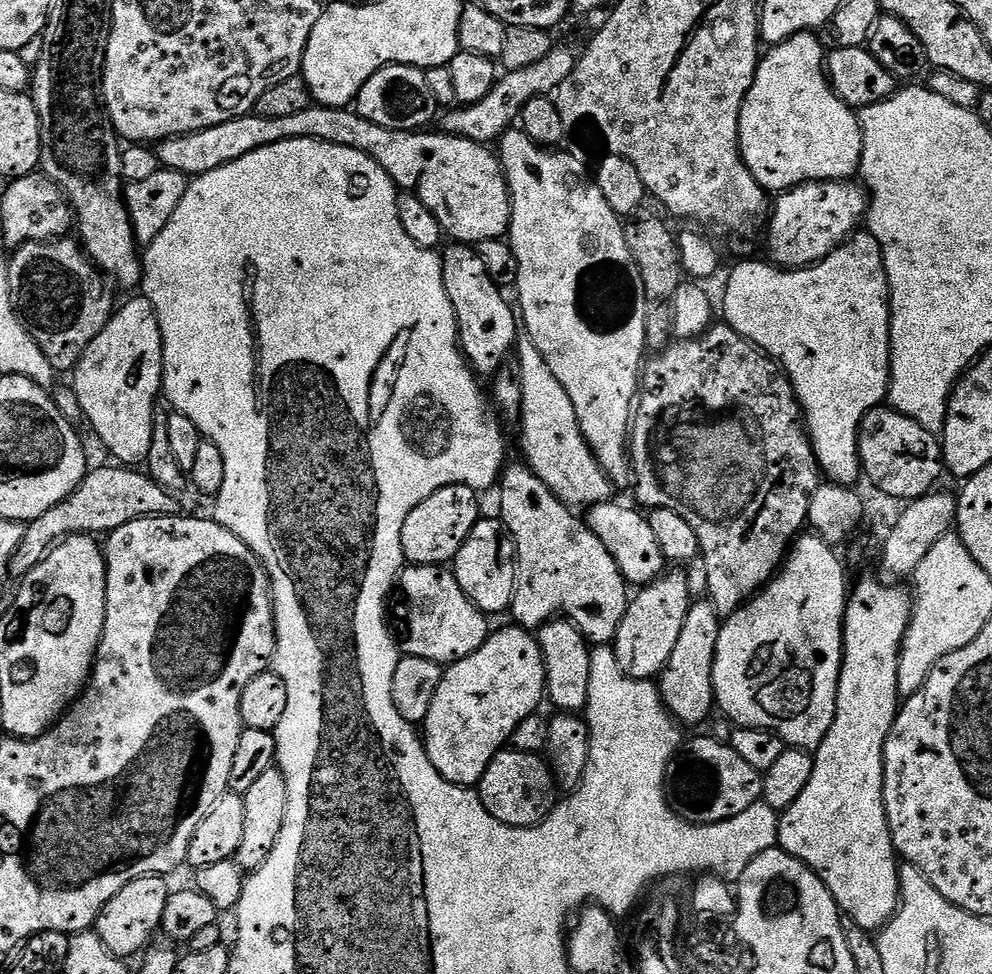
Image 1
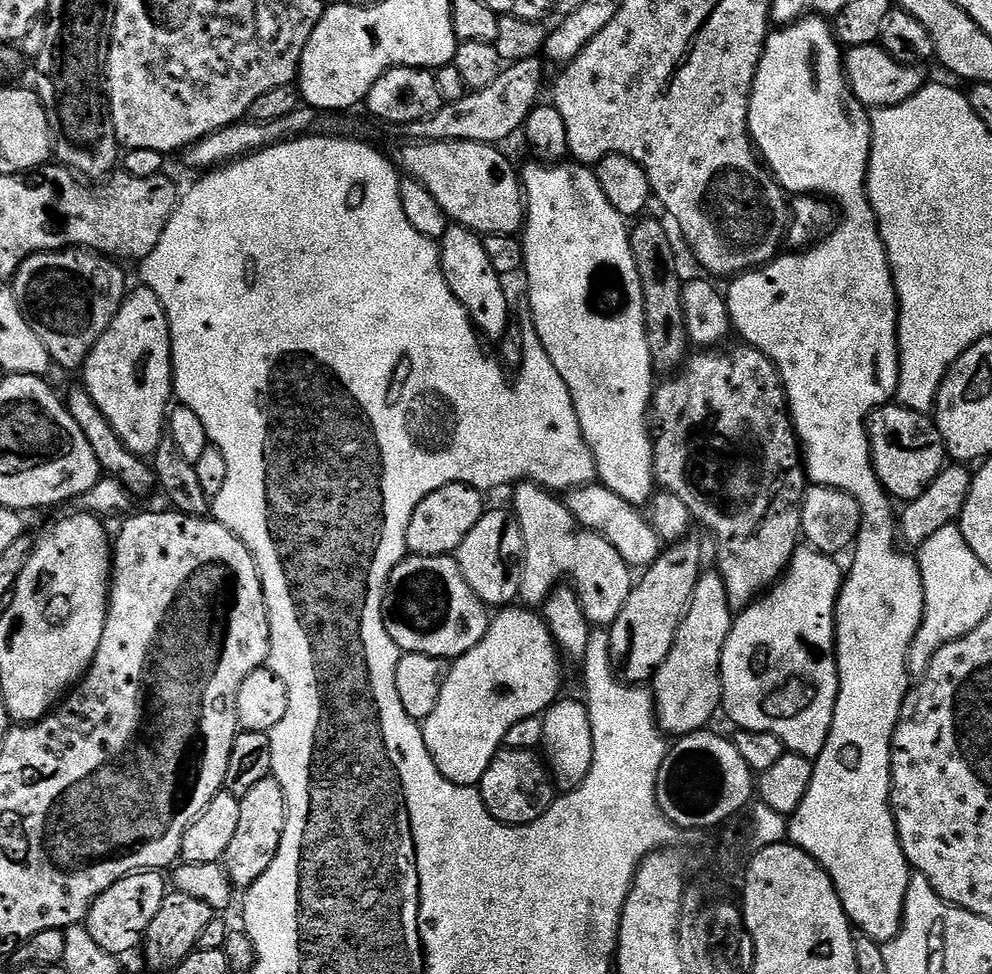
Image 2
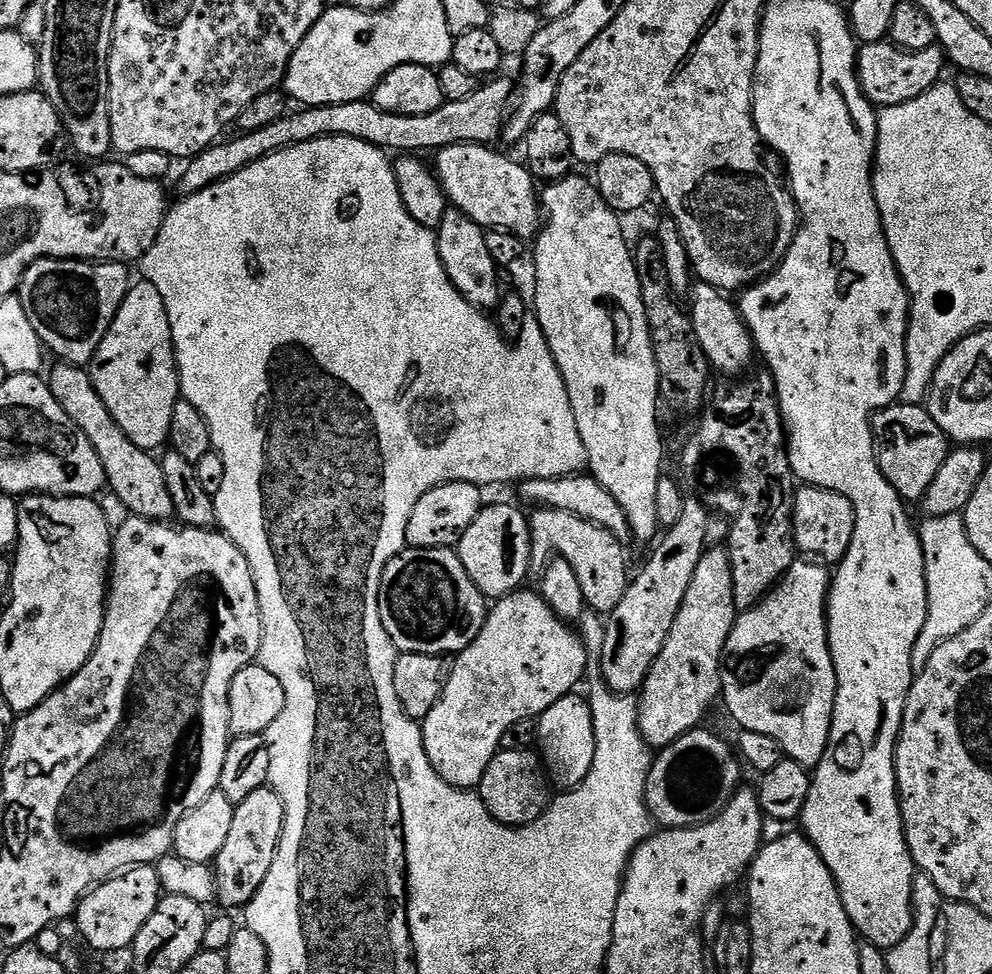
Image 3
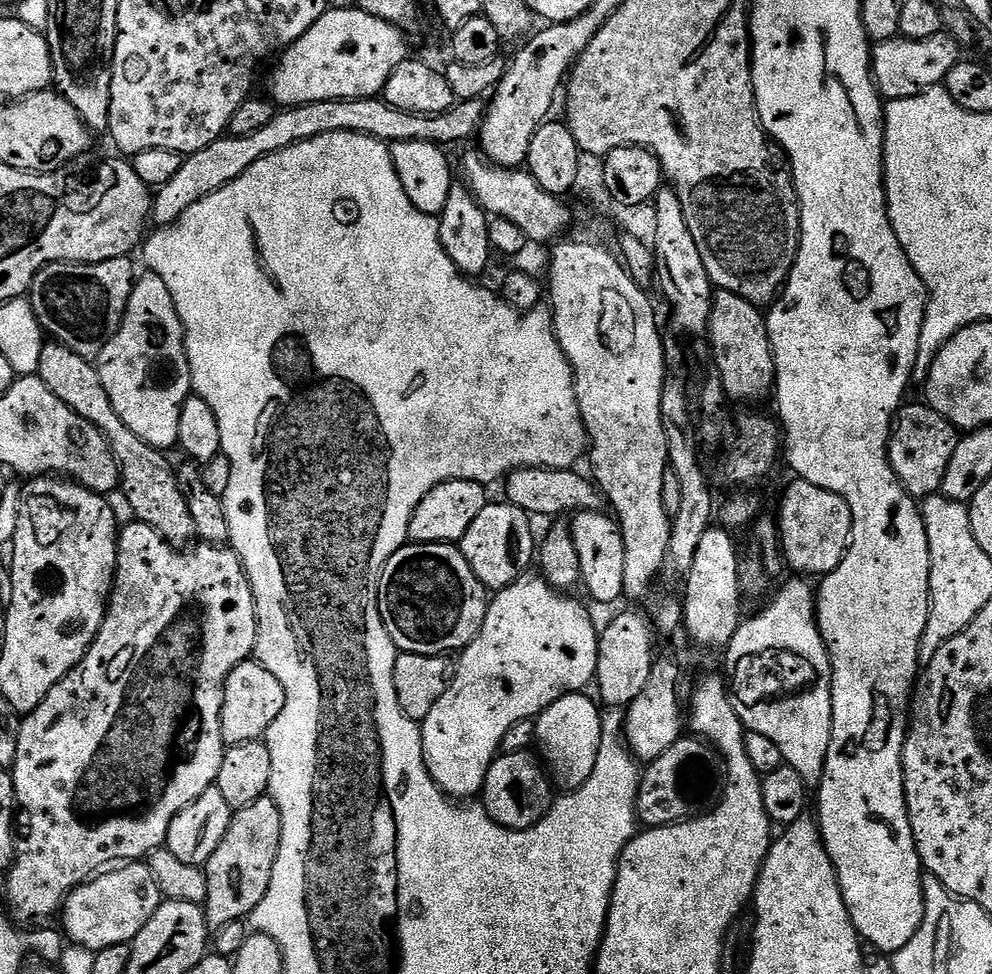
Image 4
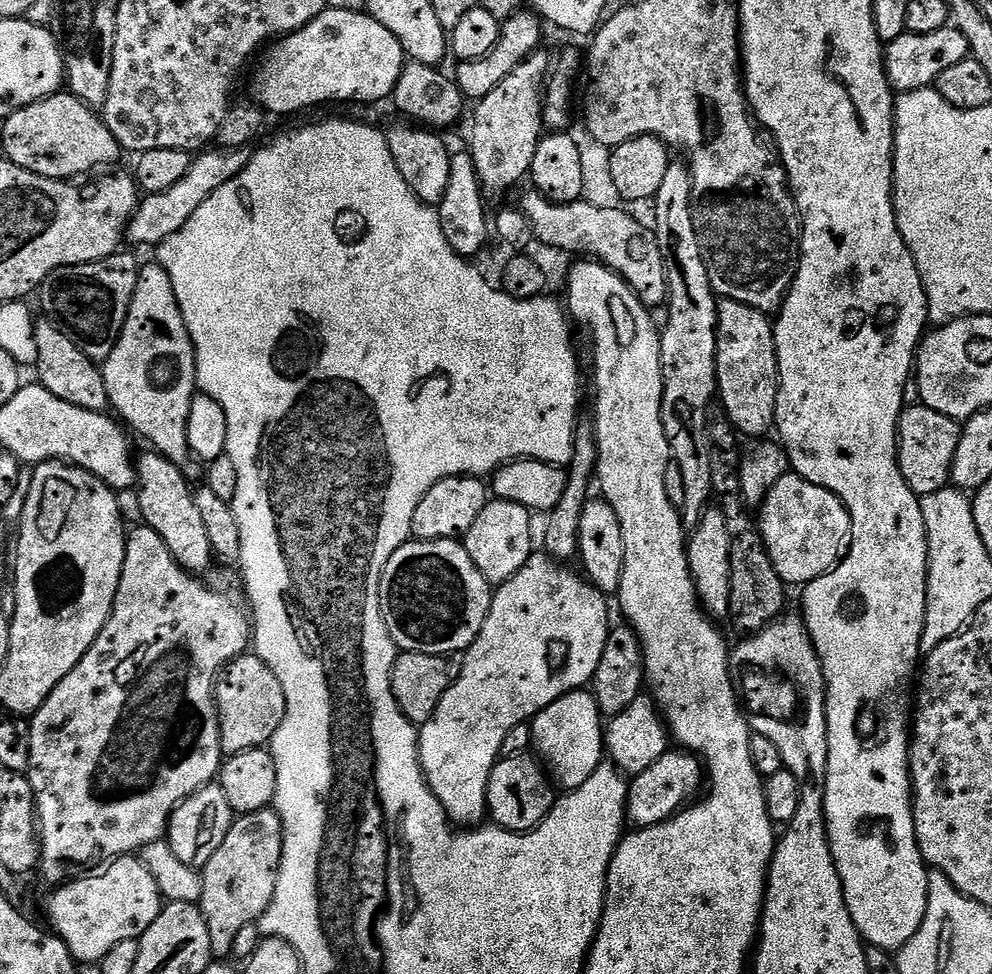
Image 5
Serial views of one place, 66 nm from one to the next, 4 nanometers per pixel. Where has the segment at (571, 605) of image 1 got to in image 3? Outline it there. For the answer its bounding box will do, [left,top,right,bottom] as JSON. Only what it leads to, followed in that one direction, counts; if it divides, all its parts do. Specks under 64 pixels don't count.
[531,508,630,614]

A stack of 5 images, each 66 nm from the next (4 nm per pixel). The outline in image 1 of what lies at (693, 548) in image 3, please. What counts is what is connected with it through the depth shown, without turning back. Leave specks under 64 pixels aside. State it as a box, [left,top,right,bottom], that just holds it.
[614,571,690,680]

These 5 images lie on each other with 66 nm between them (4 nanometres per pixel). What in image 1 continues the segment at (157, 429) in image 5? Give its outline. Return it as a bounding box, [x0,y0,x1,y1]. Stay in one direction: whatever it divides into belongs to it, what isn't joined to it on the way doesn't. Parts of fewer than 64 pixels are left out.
[71,294,164,466]

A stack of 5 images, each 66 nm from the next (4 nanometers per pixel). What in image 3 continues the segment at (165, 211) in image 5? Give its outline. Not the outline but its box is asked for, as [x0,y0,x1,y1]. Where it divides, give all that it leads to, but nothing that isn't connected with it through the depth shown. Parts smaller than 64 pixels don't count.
[184,78,514,194]

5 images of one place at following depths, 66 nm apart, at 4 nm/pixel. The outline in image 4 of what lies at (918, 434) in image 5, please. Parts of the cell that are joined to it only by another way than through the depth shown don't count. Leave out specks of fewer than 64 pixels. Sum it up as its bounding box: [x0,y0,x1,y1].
[888,403,960,498]

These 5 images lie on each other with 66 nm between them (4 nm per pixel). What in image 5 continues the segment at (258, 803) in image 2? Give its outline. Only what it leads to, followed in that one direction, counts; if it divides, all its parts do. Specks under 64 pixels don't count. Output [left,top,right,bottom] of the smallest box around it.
[198,807,284,958]

